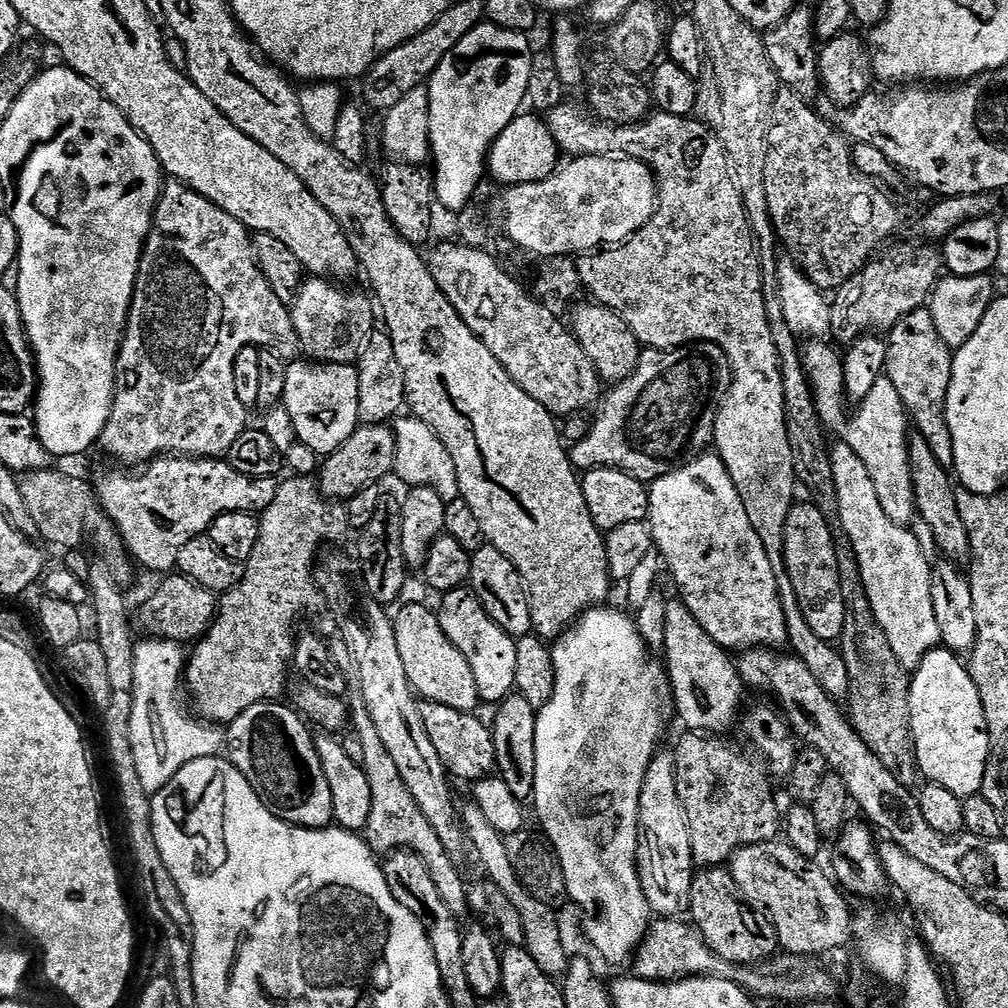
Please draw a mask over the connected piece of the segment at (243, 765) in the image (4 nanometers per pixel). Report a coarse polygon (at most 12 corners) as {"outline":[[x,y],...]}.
{"outline":[[250,706],[226,756],[297,828],[333,823],[330,782],[295,707]]}

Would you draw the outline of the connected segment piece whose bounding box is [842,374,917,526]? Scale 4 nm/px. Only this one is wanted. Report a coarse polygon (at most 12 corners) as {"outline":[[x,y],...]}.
{"outline":[[888,375],[842,436],[862,458],[886,518],[917,510],[910,417]]}

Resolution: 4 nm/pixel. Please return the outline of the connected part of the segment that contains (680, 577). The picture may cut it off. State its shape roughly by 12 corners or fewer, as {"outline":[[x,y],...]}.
{"outline":[[726,466],[651,481],[679,599],[725,650],[788,640],[773,561]]}

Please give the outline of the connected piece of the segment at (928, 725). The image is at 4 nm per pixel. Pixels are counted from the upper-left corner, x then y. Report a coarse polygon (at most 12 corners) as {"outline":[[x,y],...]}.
{"outline":[[943,646],[911,673],[925,781],[983,789],[990,734],[978,686]]}

